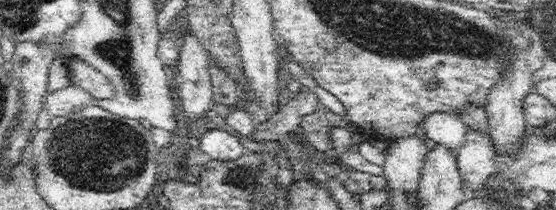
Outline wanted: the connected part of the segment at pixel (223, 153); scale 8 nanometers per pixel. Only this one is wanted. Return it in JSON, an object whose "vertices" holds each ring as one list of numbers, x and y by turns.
{"vertices":[[210,129,200,136,200,149,206,152,211,159,235,160,243,156,247,149,229,131]]}

